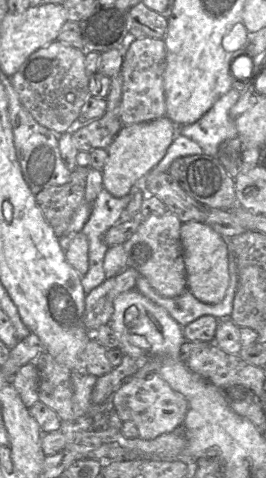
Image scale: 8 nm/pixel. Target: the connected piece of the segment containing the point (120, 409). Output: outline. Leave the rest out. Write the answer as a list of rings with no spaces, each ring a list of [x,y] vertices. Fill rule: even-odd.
[[[140,372],[128,382],[123,384],[113,395],[113,410],[119,418],[124,421],[133,422],[139,431],[139,437],[150,440],[156,437],[173,432],[183,424],[188,411],[188,402],[179,392],[173,390],[170,385],[156,372]]]

